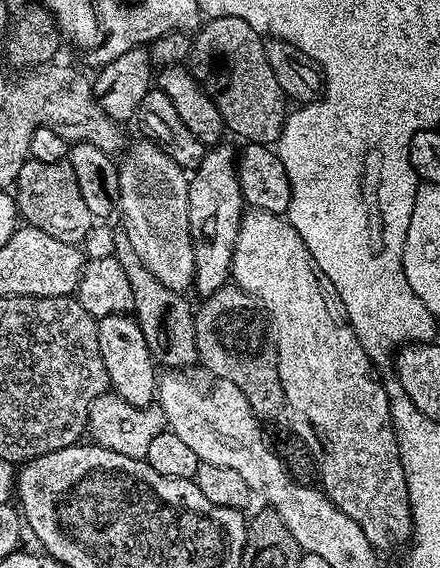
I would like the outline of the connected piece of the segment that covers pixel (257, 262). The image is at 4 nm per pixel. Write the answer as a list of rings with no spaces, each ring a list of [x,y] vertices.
[[[256,207],[244,210],[243,217],[239,221],[239,232],[237,233],[237,241],[233,249],[233,257],[231,258],[231,279],[234,286],[247,292],[248,295],[254,297],[260,308],[265,312],[266,322],[269,324],[269,335],[277,349],[277,361],[279,362],[279,376],[281,377],[281,389],[283,390],[283,401],[286,410],[291,410],[291,415],[295,420],[292,421],[291,427],[295,430],[295,435],[311,450],[311,455],[315,458],[315,467],[319,470],[318,482],[321,484],[323,494],[330,497],[333,505],[337,505],[337,509],[341,509],[341,513],[345,513],[353,519],[361,527],[365,533],[365,537],[369,537],[369,541],[377,549],[383,547],[395,547],[398,543],[406,544],[412,538],[413,528],[411,526],[411,503],[407,499],[407,478],[403,472],[403,462],[399,456],[399,446],[397,445],[397,437],[395,430],[391,424],[391,406],[389,405],[389,397],[387,396],[387,388],[382,382],[375,380],[375,375],[371,372],[371,359],[368,348],[361,345],[361,341],[357,337],[357,333],[351,328],[349,317],[345,313],[345,305],[341,301],[339,291],[335,287],[335,280],[324,275],[320,271],[318,265],[313,261],[313,253],[309,253],[309,249],[305,245],[305,241],[301,241],[301,237],[297,233],[297,229],[283,215],[274,215],[268,211],[262,211]]]

